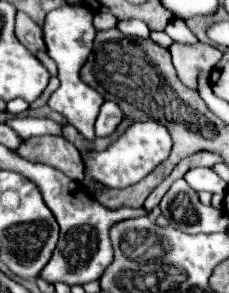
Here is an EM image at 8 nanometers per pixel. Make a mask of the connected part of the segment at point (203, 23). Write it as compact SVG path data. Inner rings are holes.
M193 18L193 32L197 34L197 38L201 40L201 42L209 42L209 38L207 38L207 28L213 24L213 18Z

